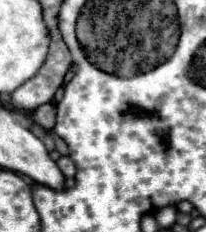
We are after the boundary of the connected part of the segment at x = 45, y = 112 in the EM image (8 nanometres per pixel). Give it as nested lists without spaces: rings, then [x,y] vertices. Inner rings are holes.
[[[46,103],[46,105],[38,107],[38,111],[34,111],[34,115],[30,115],[30,119],[34,123],[38,123],[40,127],[44,127],[44,129],[50,131],[50,127],[54,127],[54,111],[56,111],[56,107],[52,107],[50,103]]]

